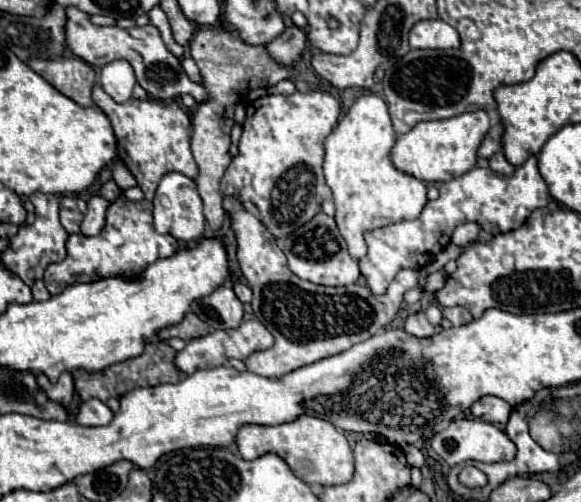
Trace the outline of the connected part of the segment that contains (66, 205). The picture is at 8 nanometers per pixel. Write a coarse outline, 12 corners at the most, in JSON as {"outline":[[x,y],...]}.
{"outline":[[60,199],[60,221],[68,233],[80,233],[86,201]]}

